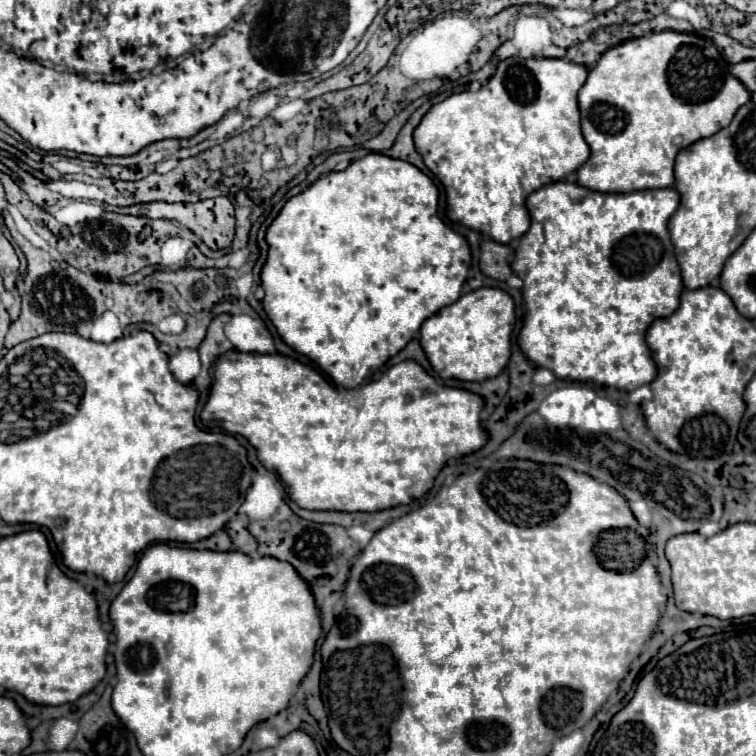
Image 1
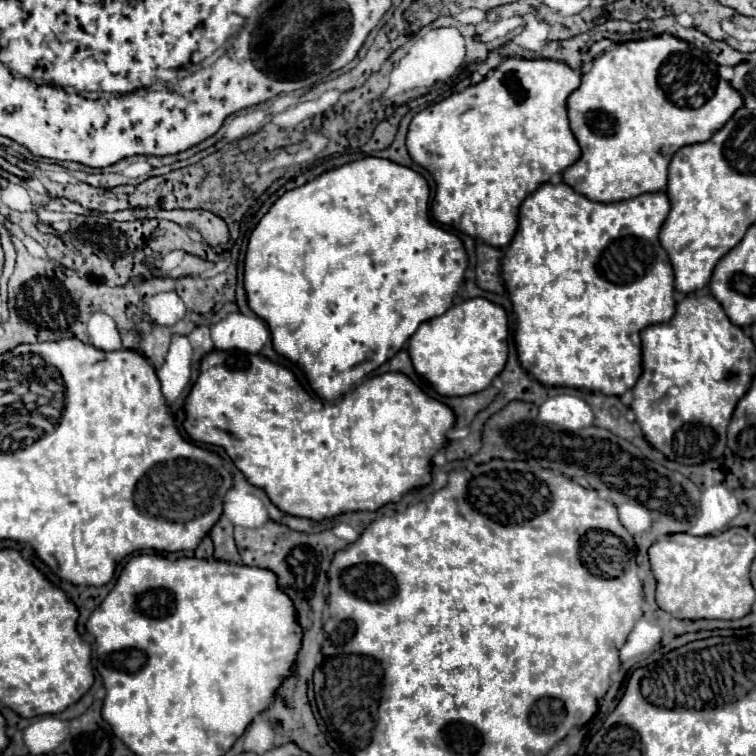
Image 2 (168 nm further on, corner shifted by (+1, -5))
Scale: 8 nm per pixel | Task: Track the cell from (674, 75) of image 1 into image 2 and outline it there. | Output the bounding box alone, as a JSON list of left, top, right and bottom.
[562,34,742,202]

